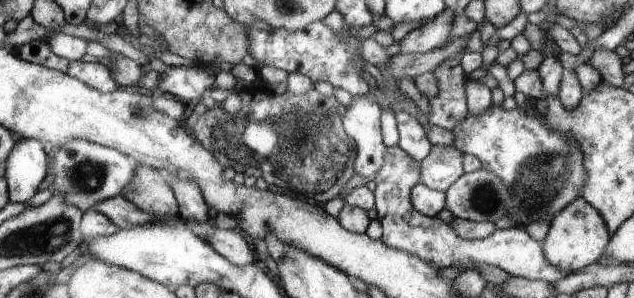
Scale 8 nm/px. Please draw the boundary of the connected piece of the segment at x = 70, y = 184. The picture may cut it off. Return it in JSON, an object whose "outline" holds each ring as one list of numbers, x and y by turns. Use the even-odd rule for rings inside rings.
{"outline":[[70,140,58,148,51,163,49,160,46,176,51,174,54,179,48,189,53,194,65,196,65,201,71,206,76,206,84,215,98,202,121,195,125,185,136,174,135,169,138,166,142,165,118,150,90,140]]}

